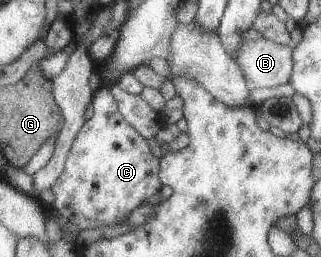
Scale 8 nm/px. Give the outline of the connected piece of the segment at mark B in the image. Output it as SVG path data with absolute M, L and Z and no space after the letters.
M265 38L245 40L235 59L250 88L277 87L289 83L292 49Z

